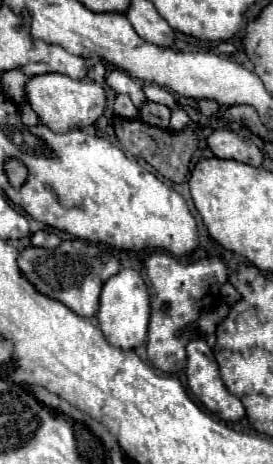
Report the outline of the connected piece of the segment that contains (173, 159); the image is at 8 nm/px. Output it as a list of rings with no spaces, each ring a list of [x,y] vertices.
[[[115,118],[115,134],[119,138],[119,144],[123,150],[131,152],[135,158],[143,158],[147,164],[151,164],[163,178],[167,178],[173,184],[183,184],[189,178],[189,164],[191,164],[191,156],[197,150],[197,138],[191,138],[191,130],[185,128],[183,134],[175,136],[169,134],[165,130],[159,130],[155,126],[143,124],[143,122],[129,122],[129,120],[121,120]]]

